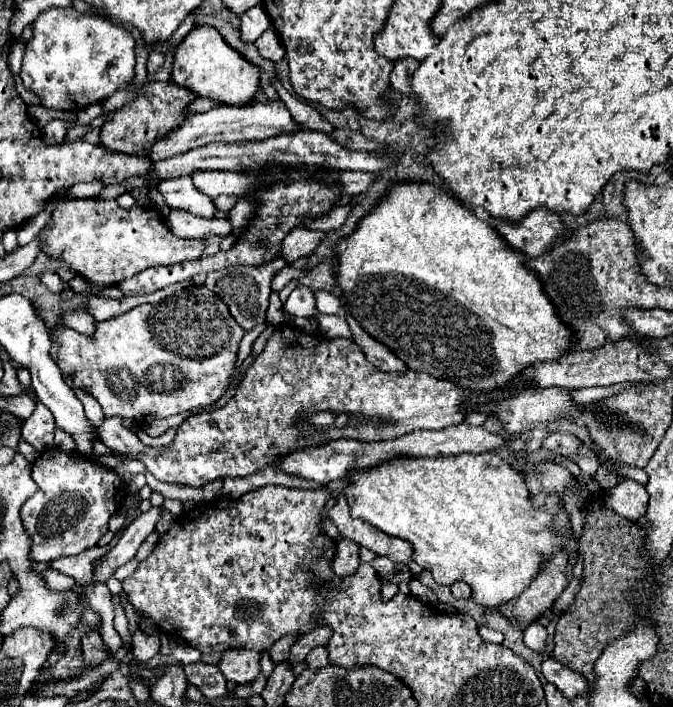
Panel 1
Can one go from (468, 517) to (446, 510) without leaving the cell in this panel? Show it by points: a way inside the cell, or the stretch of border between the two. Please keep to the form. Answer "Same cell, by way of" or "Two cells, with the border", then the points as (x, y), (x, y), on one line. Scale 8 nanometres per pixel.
Same cell, by way of (456, 510)

